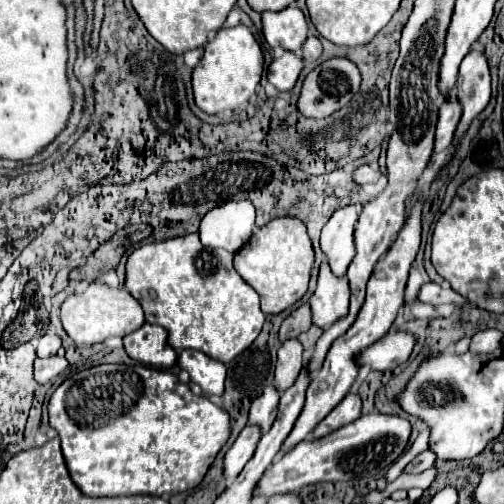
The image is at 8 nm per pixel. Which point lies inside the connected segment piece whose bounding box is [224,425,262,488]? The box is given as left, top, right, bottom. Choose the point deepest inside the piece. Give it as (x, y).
(238, 455)

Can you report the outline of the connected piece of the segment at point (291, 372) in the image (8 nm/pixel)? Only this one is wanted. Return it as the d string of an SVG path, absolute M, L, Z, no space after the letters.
M290 339L280 347L278 359L276 359L276 369L274 369L274 387L278 391L286 391L300 375L300 369L304 363L302 351L304 349L296 339Z

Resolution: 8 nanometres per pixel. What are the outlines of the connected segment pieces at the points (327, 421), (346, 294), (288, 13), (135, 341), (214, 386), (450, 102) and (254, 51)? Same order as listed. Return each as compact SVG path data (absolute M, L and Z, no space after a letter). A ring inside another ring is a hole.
M348 393L348 395L338 403L338 407L334 407L334 409L314 427L314 431L312 431L314 439L324 437L324 435L328 435L328 433L332 433L332 431L336 431L336 429L340 429L340 427L352 423L354 419L360 417L360 409L362 409L360 397L358 397L356 393Z
M322 261L318 287L310 299L312 309L312 325L320 329L328 329L332 323L348 315L348 299L350 299L350 285L346 277L338 279L332 275L326 261Z
M288 5L286 9L276 11L276 13L272 13L272 11L262 13L262 35L264 35L266 43L270 47L274 47L274 49L282 45L286 51L292 51L292 53L300 55L302 53L302 43L306 41L306 33L308 33L306 17L296 5Z
M144 323L142 329L124 337L124 349L144 365L170 369L176 363L176 351L168 345L168 333L160 325Z
M184 349L178 355L178 365L188 371L190 381L198 383L206 395L222 395L226 379L224 363L208 357L202 351Z
M450 95L444 99L442 107L440 107L440 119L438 119L438 129L436 129L436 147L434 147L434 159L438 151L446 151L452 145L452 137L454 131L458 127L462 115L462 105L460 101Z
M244 25L222 27L216 33L216 37L204 45L204 55L192 71L194 103L198 105L198 109L210 115L226 109L234 111L254 95L256 85L260 83L260 77L262 77L262 67L264 67L262 49L256 43L254 35L248 31L248 27ZM224 93L232 93L232 95L224 95Z

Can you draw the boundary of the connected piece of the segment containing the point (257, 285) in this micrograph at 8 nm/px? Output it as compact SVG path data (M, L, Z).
M294 217L272 219L260 227L250 241L234 255L234 269L242 279L260 295L262 311L280 313L294 305L306 291L310 281L310 269L314 265L314 249L306 233L306 225Z

